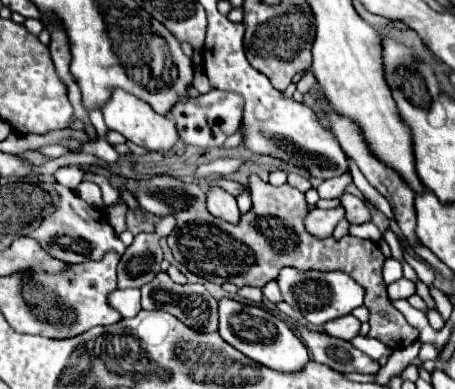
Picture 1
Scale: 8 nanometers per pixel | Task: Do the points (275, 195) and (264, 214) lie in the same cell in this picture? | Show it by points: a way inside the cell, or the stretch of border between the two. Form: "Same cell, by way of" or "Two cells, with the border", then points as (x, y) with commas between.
Same cell, by way of (264, 202)

